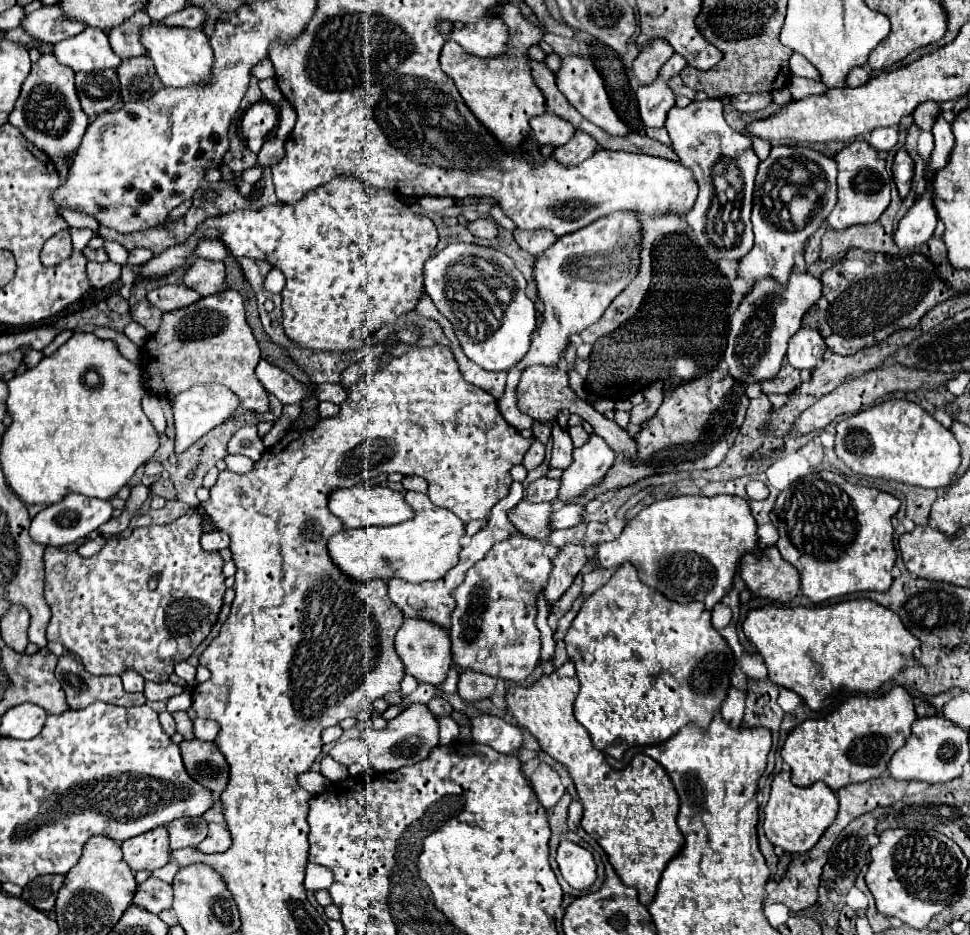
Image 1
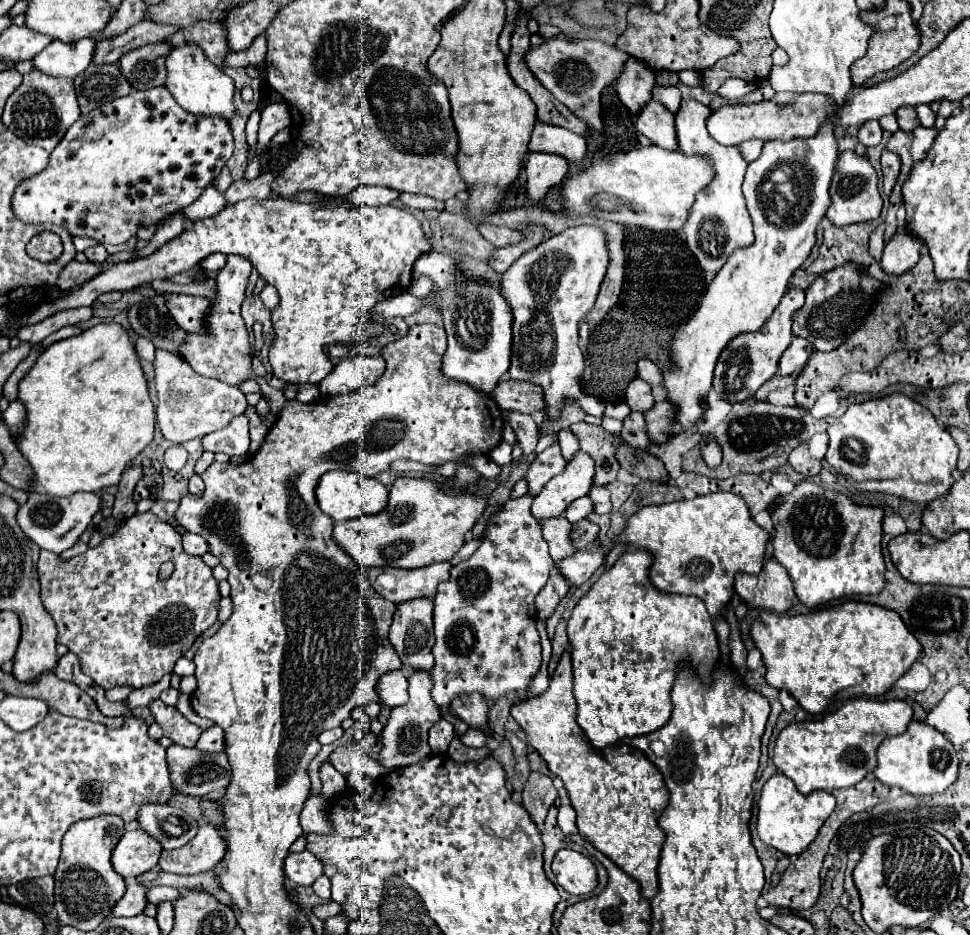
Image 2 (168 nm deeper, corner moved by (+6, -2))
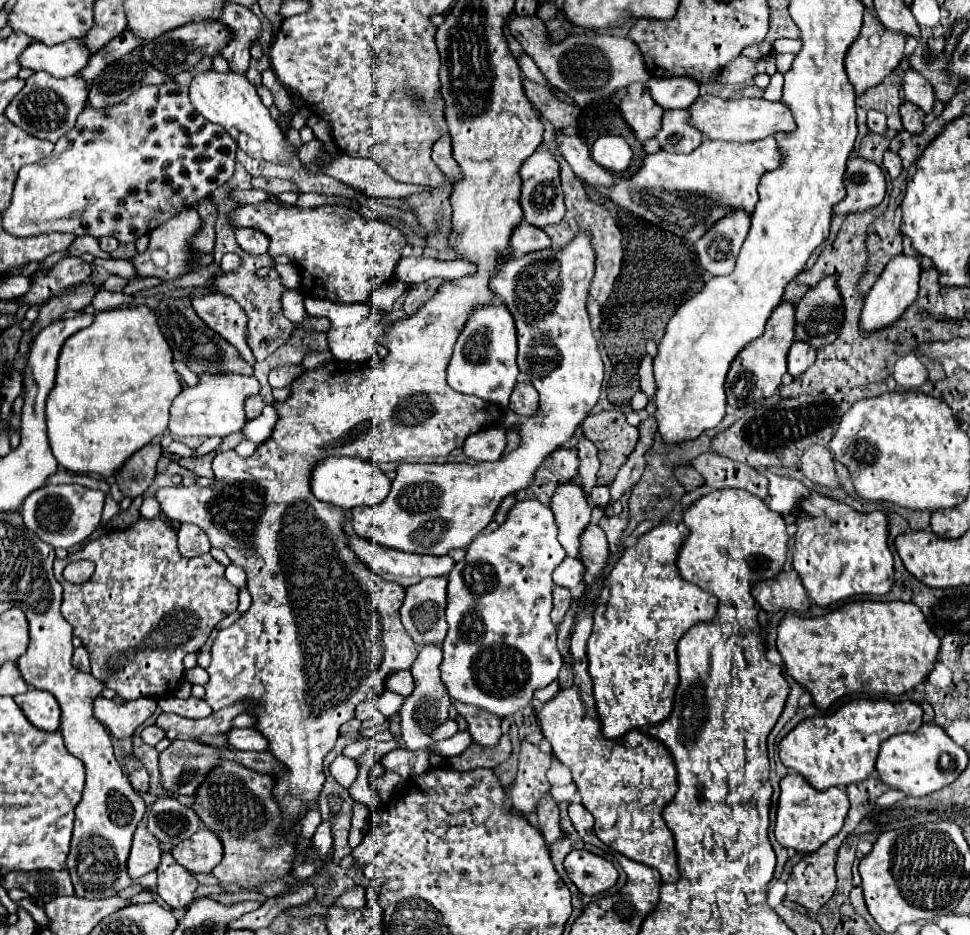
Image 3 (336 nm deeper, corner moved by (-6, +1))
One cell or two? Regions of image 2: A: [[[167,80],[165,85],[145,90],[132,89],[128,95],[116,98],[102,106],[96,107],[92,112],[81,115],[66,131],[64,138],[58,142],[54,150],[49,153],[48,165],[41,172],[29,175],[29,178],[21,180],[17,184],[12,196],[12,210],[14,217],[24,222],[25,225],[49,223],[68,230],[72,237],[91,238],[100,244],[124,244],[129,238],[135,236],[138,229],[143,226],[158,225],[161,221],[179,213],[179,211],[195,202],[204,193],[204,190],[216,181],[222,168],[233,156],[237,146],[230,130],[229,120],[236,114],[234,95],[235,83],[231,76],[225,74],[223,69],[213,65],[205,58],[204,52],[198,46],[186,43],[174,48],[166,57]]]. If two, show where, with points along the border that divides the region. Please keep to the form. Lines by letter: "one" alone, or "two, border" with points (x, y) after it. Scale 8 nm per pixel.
A: two, border (165, 85), (175, 101), (183, 109), (186, 109), (195, 116), (216, 116), (228, 121)

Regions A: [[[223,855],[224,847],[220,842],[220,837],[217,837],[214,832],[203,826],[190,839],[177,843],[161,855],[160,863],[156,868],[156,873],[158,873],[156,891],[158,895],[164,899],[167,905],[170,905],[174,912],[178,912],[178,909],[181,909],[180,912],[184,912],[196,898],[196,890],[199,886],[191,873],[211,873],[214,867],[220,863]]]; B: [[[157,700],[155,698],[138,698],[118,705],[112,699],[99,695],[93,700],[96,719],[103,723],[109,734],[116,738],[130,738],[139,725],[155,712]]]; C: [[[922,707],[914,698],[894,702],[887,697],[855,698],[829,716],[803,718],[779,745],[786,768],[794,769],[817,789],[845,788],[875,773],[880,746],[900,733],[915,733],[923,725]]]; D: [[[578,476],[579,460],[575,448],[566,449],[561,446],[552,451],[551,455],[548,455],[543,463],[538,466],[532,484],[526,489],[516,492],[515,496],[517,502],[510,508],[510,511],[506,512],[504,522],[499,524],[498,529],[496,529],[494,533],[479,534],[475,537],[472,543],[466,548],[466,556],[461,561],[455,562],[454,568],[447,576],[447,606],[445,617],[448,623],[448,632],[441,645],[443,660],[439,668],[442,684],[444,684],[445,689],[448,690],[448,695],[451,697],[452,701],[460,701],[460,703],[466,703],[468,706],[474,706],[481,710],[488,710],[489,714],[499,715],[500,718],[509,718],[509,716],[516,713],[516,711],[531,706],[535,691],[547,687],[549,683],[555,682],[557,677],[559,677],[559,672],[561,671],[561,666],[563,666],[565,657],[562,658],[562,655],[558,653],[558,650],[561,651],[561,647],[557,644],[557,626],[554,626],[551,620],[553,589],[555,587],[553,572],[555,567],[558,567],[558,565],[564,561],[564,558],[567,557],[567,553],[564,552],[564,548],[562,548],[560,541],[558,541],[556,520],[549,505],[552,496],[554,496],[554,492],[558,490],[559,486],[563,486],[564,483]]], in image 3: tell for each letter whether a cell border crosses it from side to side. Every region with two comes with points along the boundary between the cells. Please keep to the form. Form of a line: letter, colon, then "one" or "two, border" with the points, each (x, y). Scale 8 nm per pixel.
A: two, border (166, 850), (178, 863), (191, 872)
B: one
C: one
D: two, border (517, 501), (537, 499), (548, 506)

